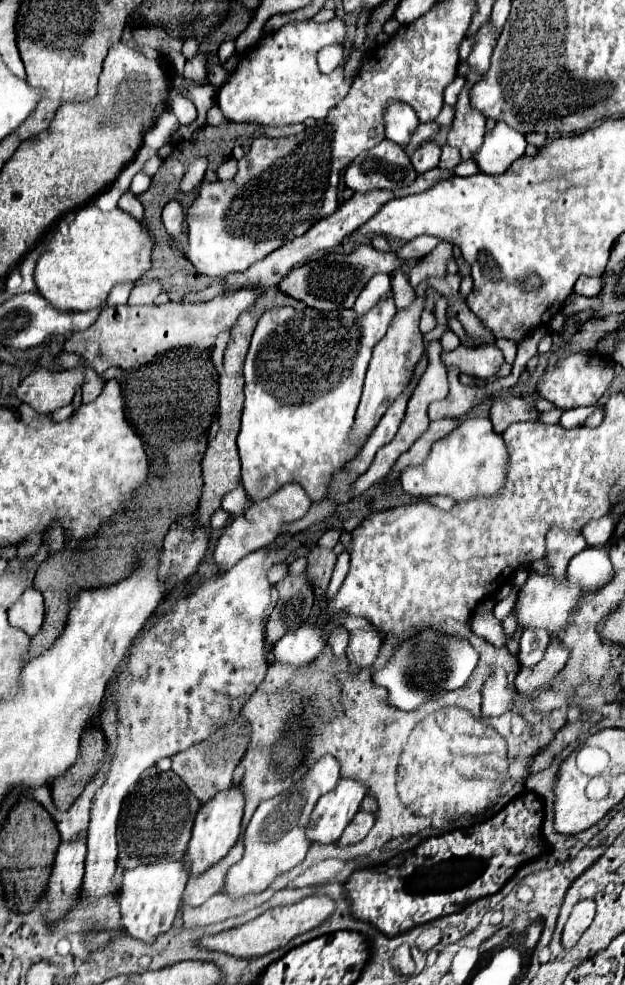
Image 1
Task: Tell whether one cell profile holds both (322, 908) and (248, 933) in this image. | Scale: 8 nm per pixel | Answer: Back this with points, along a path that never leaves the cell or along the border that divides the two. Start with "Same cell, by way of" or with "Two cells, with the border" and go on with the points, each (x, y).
Same cell, by way of (292, 916), (281, 924)

